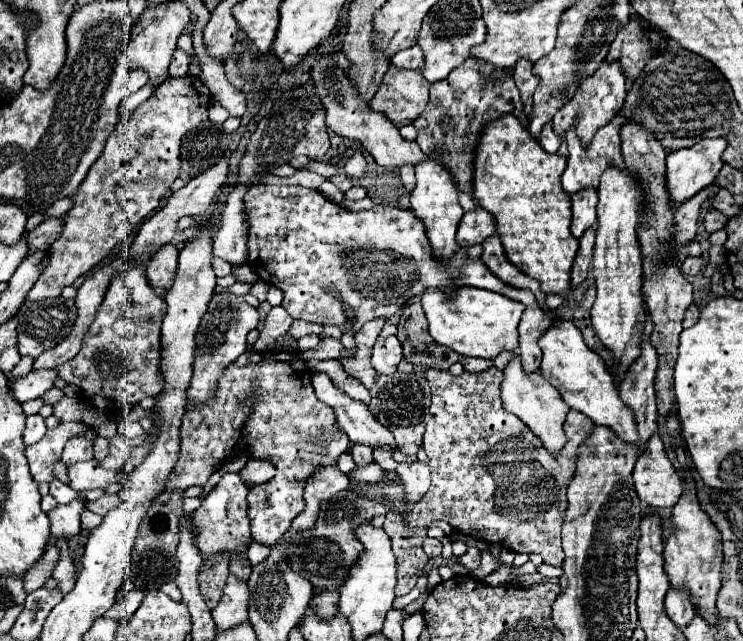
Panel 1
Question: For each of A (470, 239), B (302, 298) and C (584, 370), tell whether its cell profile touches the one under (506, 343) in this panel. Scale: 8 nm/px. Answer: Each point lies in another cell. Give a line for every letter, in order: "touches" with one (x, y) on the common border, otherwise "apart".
A: apart
B: touches (509, 298)
C: apart

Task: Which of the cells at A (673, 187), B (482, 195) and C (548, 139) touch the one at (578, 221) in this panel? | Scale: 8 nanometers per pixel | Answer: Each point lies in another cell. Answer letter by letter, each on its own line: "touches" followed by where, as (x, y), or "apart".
A: apart
B: touches (570, 220)
C: apart

